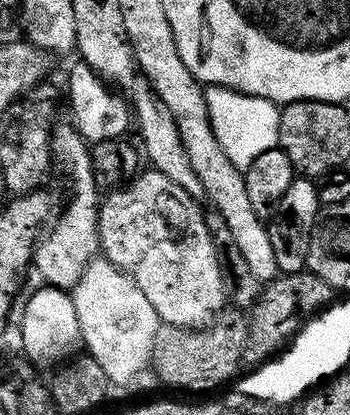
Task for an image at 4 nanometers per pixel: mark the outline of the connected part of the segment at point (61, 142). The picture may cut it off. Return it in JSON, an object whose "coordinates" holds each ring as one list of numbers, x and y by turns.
{"coordinates":[[65,123,57,129,53,128,50,136,53,162,57,166,61,165,65,175,72,180,72,198,69,199,64,214,61,217,59,214,51,222,47,232,37,240,36,248,32,250,32,265,40,272,42,279,40,281,45,286,70,291,78,283,84,268,97,256,96,219,102,197,97,190,94,171,90,163,89,142,85,141,82,134,76,132,76,126]]}

